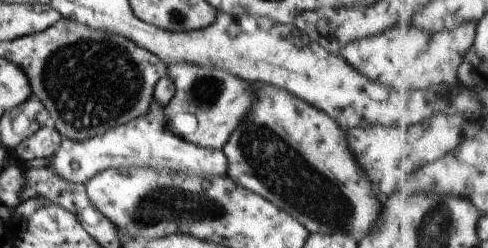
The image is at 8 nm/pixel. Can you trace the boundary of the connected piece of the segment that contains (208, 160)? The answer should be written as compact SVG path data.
M152 105L149 111L125 125L120 125L106 131L103 135L95 136L83 141L63 138L59 149L47 157L47 167L53 169L59 177L69 183L84 184L97 173L105 169L123 169L136 167L153 169L153 171L176 171L198 177L223 177L227 175L227 159L223 150L207 149L187 143L177 137L165 117L165 108L161 105Z

